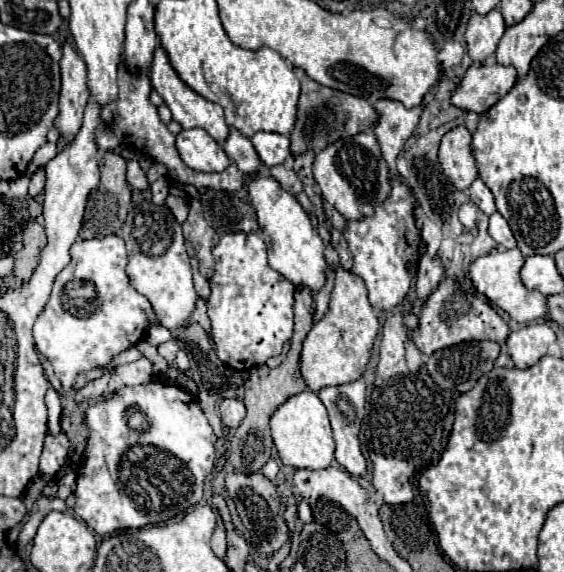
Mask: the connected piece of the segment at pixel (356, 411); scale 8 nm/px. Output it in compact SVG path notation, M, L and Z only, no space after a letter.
M362 379L348 383L348 385L338 385L338 387L324 387L318 397L322 399L322 403L328 409L330 415L330 423L332 423L332 431L334 431L334 439L336 439L336 461L338 465L348 471L354 477L366 477L368 469L366 469L366 459L362 455L360 449L360 427L362 427L362 419L364 419L364 407L366 407L366 385Z

